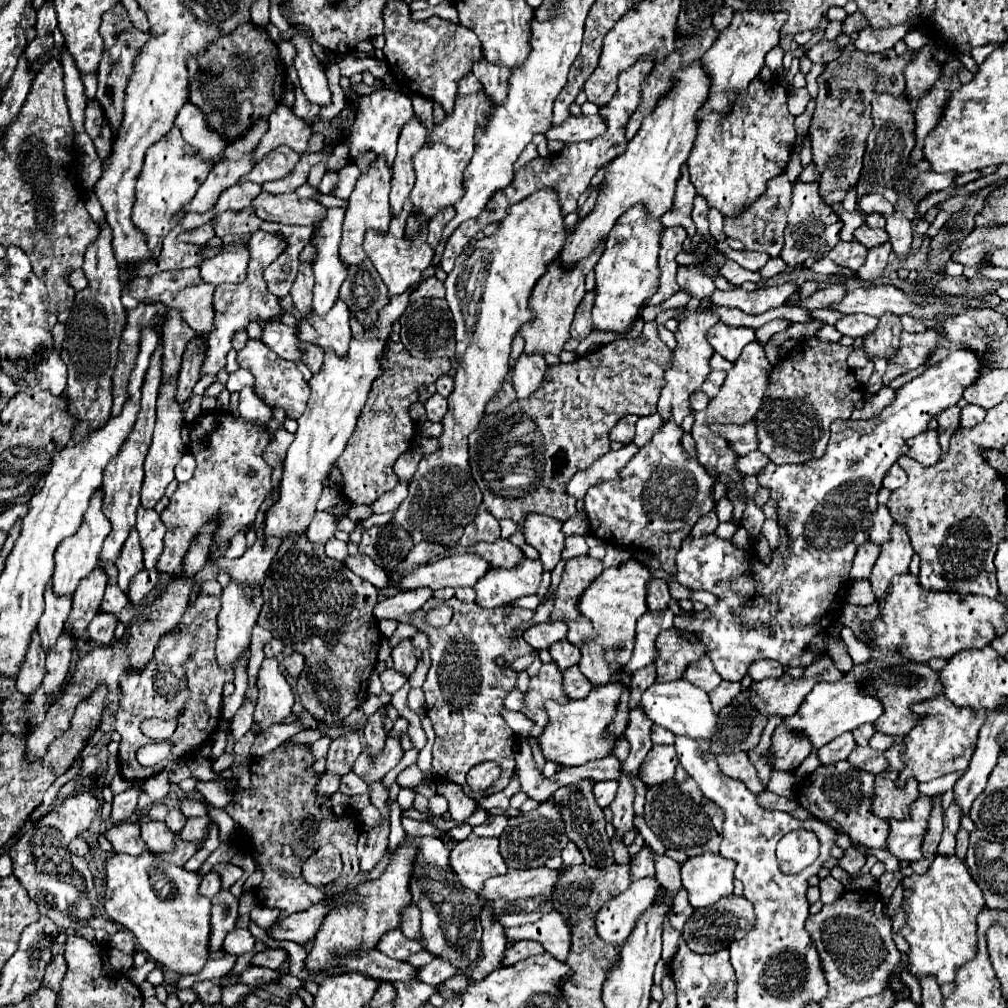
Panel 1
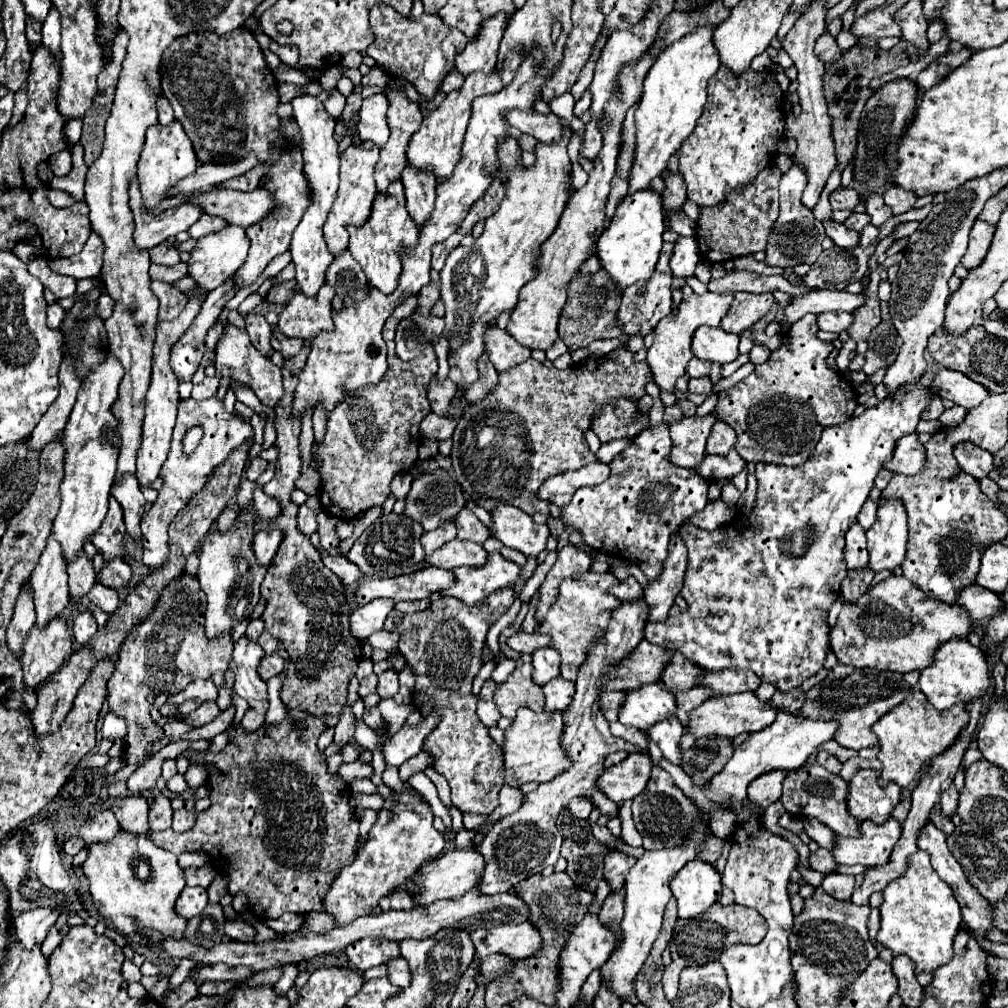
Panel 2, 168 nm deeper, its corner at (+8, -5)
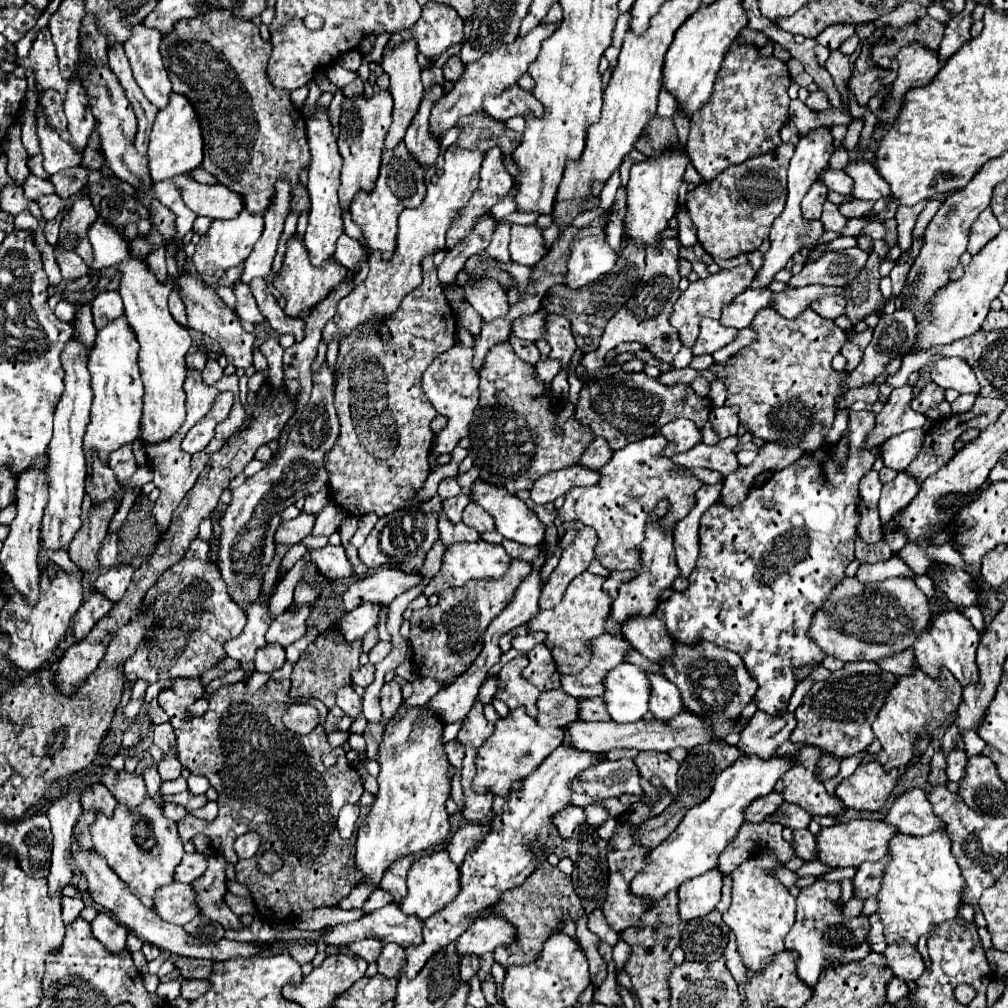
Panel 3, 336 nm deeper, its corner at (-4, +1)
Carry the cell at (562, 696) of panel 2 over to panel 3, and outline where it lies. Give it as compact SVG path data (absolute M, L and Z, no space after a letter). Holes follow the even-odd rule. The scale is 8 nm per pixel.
M561 688L543 692L537 702L535 720L539 722L539 726L563 728L577 720L577 700L567 696Z

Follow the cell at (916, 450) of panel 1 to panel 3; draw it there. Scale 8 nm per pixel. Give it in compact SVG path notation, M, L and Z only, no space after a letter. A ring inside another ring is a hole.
M921 428L917 430L907 430L903 434L897 434L895 438L889 438L887 442L881 444L881 458L887 468L891 470L905 470L915 456L919 454L923 446L925 432Z

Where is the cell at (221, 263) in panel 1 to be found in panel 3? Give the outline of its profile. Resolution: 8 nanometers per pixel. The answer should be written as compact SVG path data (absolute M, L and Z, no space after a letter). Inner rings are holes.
M241 210L241 214L231 220L213 220L209 230L201 236L199 244L195 246L195 254L191 258L195 270L207 284L217 284L219 278L225 274L225 270L247 260L247 254L251 254L255 242L261 238L261 232L263 232L263 218L247 210Z

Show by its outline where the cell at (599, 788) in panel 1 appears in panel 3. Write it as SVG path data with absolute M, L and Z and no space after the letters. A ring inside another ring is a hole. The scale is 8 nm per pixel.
M575 806L563 808L559 814L555 814L555 826L557 826L557 830L559 830L559 836L561 836L563 840L571 838L573 830L575 830L579 824L583 824L583 820L585 820L583 808L575 808Z

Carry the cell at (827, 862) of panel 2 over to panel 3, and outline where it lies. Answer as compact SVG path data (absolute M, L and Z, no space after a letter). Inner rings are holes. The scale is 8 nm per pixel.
M803 828L803 830L793 830L793 840L791 846L795 850L797 858L803 858L805 862L815 858L815 836Z

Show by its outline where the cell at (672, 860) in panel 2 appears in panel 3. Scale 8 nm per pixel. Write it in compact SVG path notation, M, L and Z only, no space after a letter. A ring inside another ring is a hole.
M741 756L733 766L723 770L713 786L711 796L699 806L691 808L677 830L671 832L661 846L651 850L645 870L631 882L631 892L635 896L647 896L651 902L657 902L669 890L677 890L689 878L717 868L719 854L735 838L743 824L743 810L753 800L769 794L775 782L791 768L791 764L791 758L761 760L757 756Z

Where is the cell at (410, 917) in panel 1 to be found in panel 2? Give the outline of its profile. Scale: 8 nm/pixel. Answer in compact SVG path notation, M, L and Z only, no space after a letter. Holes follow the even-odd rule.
M401 886L401 888L397 888L391 896L387 896L387 898L383 898L381 902L379 902L379 906L382 911L395 909L395 910L405 910L409 911L413 907L415 907L412 899L408 895L407 886Z

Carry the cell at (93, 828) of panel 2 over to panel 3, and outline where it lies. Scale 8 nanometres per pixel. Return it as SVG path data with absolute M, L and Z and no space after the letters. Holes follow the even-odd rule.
M93 784L89 790L85 790L81 794L81 806L83 806L83 810L91 808L93 812L103 812L105 816L111 816L117 802L103 784Z

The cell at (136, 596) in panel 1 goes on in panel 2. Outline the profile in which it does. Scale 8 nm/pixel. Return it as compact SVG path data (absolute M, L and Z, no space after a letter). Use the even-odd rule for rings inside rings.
M113 560L109 564L103 566L101 574L97 576L97 580L113 590L123 590L129 586L129 580L131 580L131 568L127 562L123 560Z

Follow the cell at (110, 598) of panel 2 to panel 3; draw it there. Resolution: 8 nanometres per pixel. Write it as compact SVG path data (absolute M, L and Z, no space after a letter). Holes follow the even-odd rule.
M119 564L113 566L111 570L105 570L97 582L95 582L95 590L103 592L111 602L117 602L123 598L129 582L133 576L133 566L131 564Z

